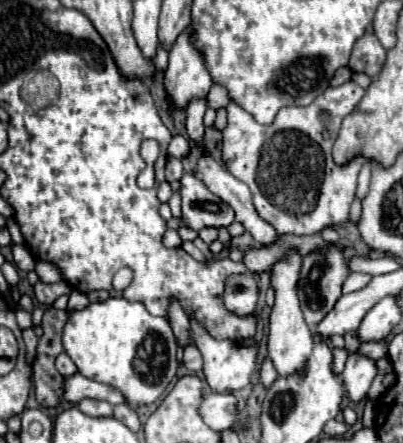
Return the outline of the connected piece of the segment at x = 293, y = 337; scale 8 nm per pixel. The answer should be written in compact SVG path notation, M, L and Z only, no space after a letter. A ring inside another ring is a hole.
M289 251L287 259L279 261L271 271L271 285L275 287L275 305L271 309L271 323L269 323L269 359L273 361L281 377L305 369L305 361L313 351L313 329L305 323L297 297L299 271L301 271L301 255L297 251Z

